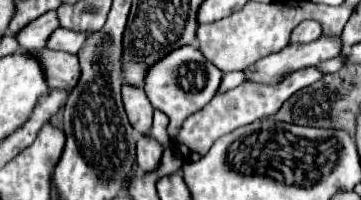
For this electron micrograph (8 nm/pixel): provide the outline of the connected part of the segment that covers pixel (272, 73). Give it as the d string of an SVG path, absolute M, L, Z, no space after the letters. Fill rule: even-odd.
M320 36L310 44L288 44L284 50L274 52L268 58L260 58L258 62L254 62L254 66L248 66L244 74L248 82L274 84L298 68L316 66L324 60L338 56L340 48L342 48L340 38L326 36Z

